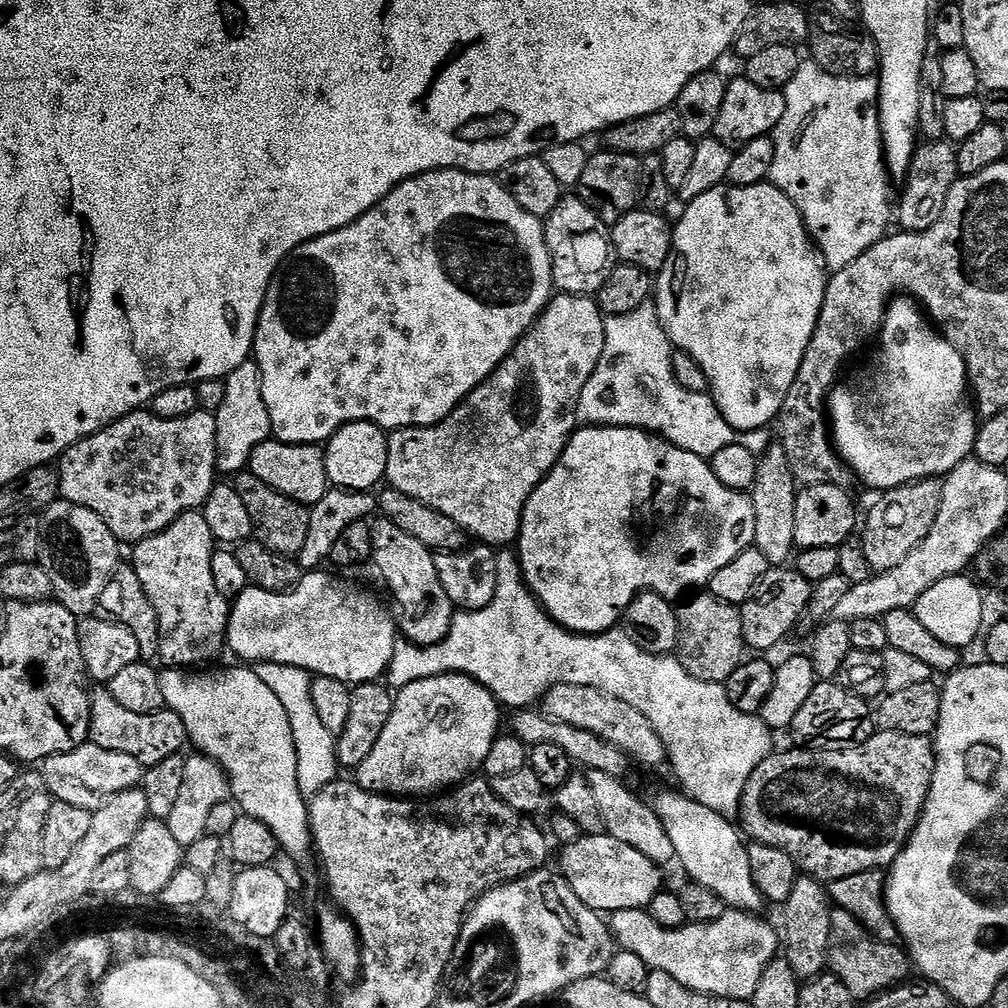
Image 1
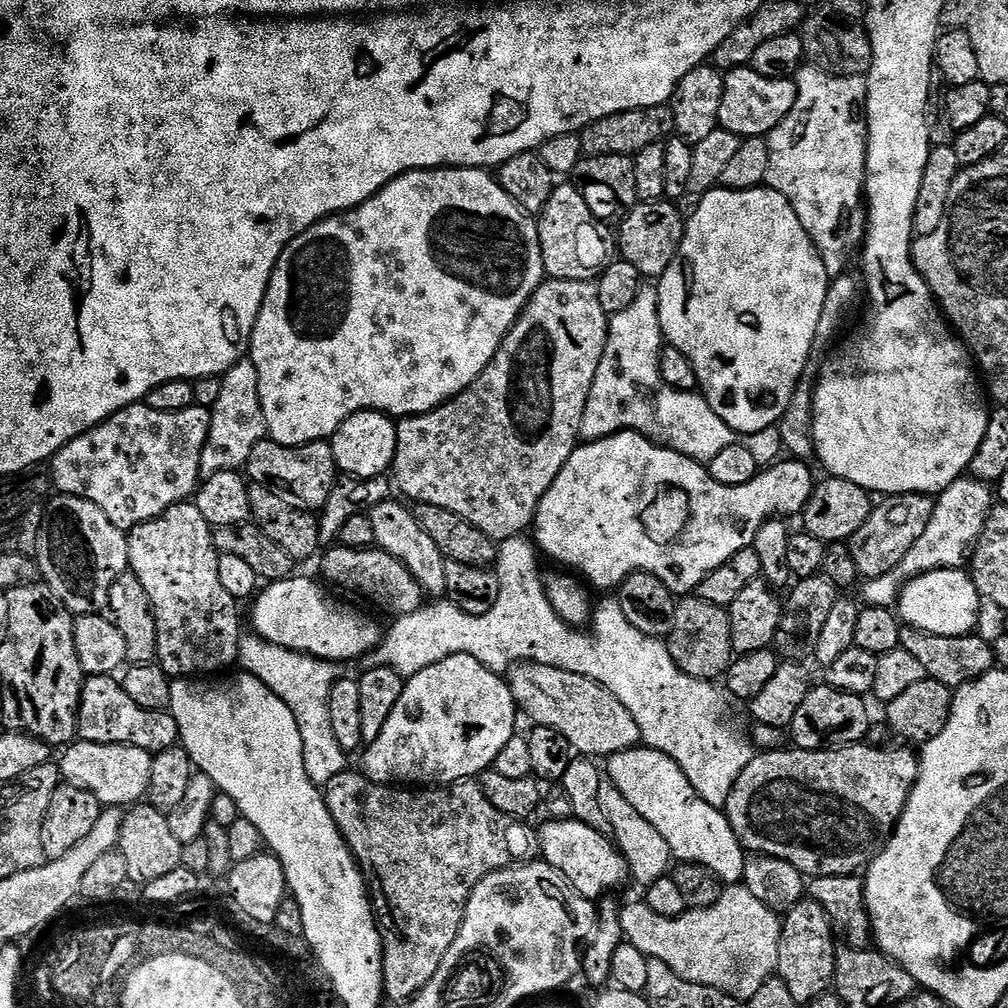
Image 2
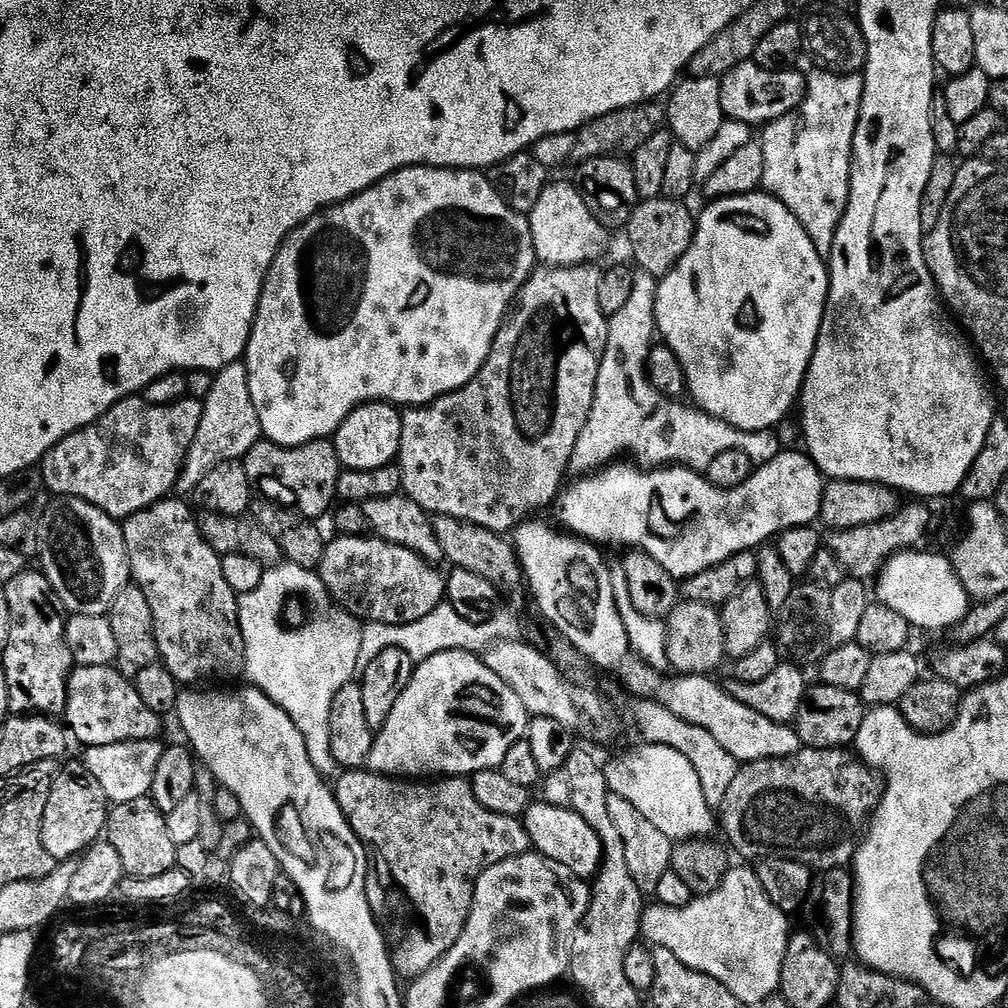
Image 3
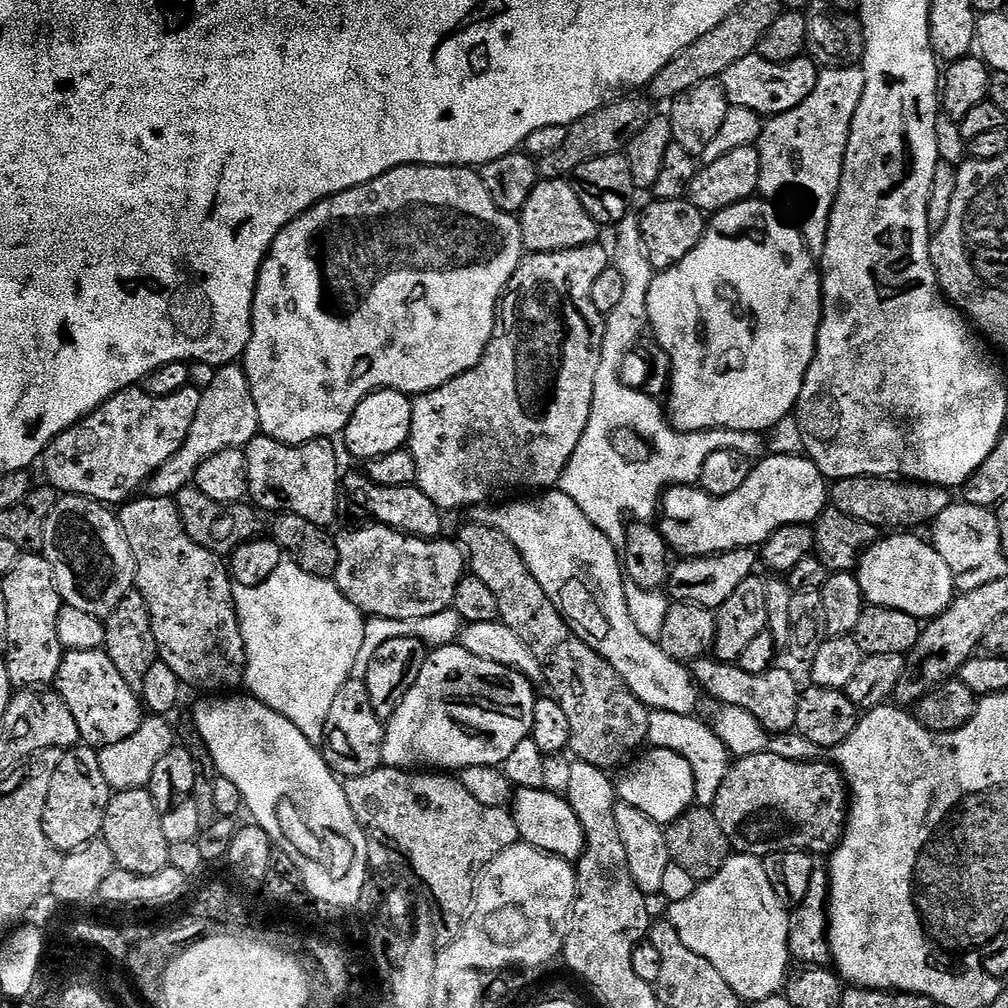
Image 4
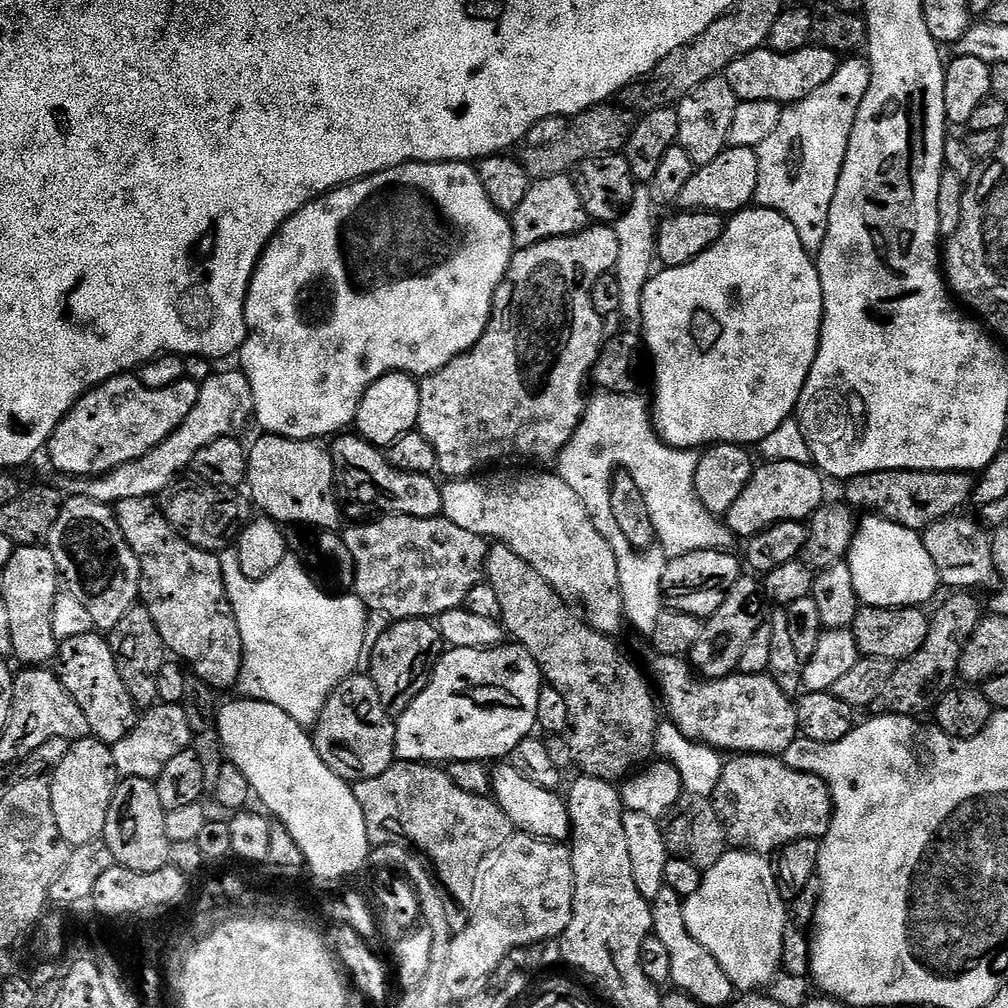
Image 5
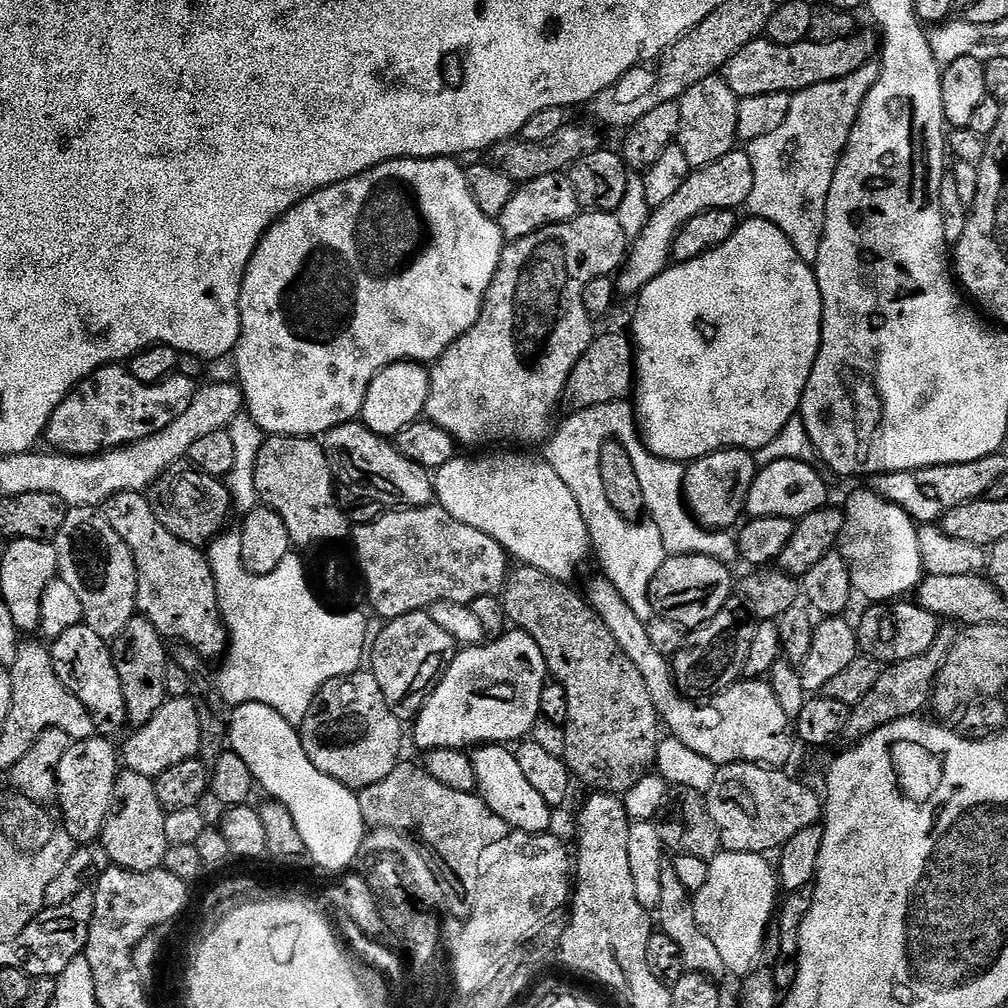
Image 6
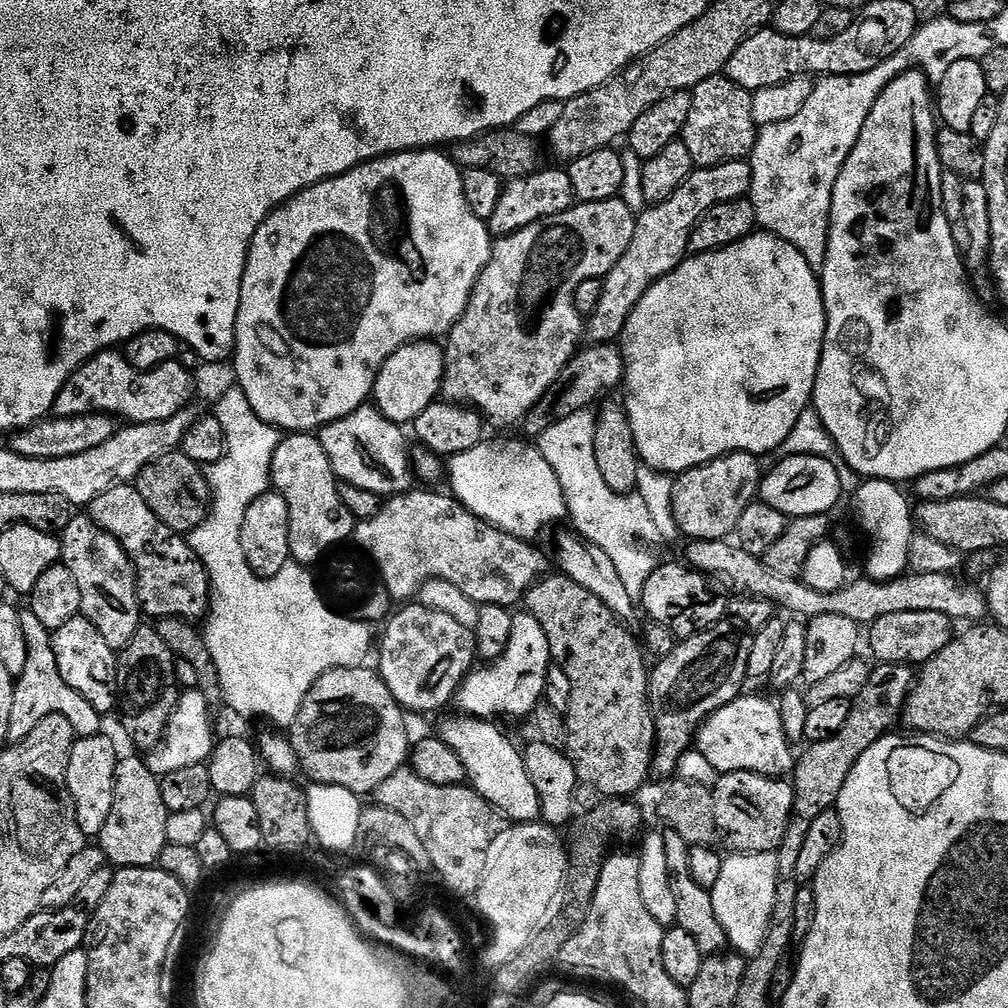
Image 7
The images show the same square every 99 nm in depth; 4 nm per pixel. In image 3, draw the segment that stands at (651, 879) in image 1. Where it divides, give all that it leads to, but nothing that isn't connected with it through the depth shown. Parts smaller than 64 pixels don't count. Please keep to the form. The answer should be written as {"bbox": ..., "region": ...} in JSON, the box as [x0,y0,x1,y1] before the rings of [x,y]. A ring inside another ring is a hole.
{"bbox":[522,802,602,878],"region":[[[543,802],[528,805],[522,817],[524,828],[530,834],[532,848],[544,859],[552,861],[571,875],[581,878],[595,877],[600,868],[602,846],[598,834],[572,807],[563,808]]]}

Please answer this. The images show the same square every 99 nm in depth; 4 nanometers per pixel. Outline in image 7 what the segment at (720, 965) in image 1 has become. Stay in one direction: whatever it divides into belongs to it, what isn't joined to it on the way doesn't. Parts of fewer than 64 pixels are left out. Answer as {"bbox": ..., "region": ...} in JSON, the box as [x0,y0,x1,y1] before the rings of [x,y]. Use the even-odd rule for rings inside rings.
{"bbox":[710,852,778,958],"region":[[[738,852],[723,857],[722,874],[710,889],[712,906],[729,945],[739,955],[751,958],[758,954],[774,914],[774,890],[778,890],[776,852]]]}

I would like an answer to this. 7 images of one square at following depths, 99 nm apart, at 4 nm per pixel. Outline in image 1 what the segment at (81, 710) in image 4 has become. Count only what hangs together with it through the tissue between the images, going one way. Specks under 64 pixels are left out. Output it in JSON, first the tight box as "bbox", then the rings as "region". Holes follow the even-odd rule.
{"bbox":[88,687,189,768],"region":[[[107,687],[91,693],[90,730],[88,739],[93,744],[102,746],[102,750],[118,750],[118,754],[130,754],[130,758],[138,758],[145,768],[163,762],[165,758],[181,755],[189,743],[188,731],[178,718],[178,714],[170,711],[155,712],[154,714],[133,714],[125,710],[119,702],[108,693]]]}

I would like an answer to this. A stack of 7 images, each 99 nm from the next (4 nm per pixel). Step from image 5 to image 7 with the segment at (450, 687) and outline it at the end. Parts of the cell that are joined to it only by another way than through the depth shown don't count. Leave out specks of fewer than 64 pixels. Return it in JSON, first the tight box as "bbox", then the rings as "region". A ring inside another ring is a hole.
{"bbox":[455,610,552,718],"region":[[[526,610],[517,611],[514,615],[514,630],[510,630],[510,638],[503,652],[497,659],[480,666],[484,668],[477,667],[465,676],[463,684],[456,690],[455,707],[460,707],[457,709],[463,715],[481,718],[531,717],[537,704],[544,699],[546,674],[552,663],[550,642],[546,642],[546,630],[542,630],[538,618]]]}

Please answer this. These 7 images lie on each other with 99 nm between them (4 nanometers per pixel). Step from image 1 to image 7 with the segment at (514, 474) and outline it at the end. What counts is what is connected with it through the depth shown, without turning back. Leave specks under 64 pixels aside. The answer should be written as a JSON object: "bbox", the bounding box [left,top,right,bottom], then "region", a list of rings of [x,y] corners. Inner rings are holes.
{"bbox":[443,198,637,425],"region":[[[619,198],[603,200],[602,202],[590,202],[589,204],[577,202],[572,205],[570,210],[566,210],[562,214],[554,214],[550,218],[542,218],[514,234],[499,237],[492,245],[490,258],[486,262],[486,266],[470,294],[470,302],[466,306],[462,318],[454,325],[452,331],[448,333],[446,343],[443,345],[443,399],[448,402],[455,402],[461,406],[468,405],[475,408],[477,412],[487,417],[491,423],[493,420],[496,424],[519,425],[523,421],[524,415],[538,402],[538,398],[542,398],[542,394],[546,394],[546,390],[550,390],[550,386],[554,386],[558,374],[562,374],[564,367],[569,364],[572,357],[576,355],[581,347],[580,336],[582,340],[586,332],[586,320],[574,306],[574,290],[578,290],[578,286],[582,286],[582,282],[599,280],[607,276],[608,271],[618,262],[618,258],[622,258],[622,254],[626,254],[626,250],[634,238],[636,217],[637,213],[632,212],[630,206],[626,206],[626,202]]]}

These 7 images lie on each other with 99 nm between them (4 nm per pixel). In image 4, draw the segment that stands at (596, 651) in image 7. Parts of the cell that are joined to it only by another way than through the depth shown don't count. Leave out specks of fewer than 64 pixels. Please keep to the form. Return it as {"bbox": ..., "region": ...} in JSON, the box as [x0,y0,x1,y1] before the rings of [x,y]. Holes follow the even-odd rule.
{"bbox":[458,522,650,770],"region":[[[469,522],[461,530],[460,536],[458,535],[458,543],[466,553],[466,564],[471,575],[477,576],[494,594],[500,611],[500,623],[510,626],[510,630],[514,630],[514,634],[518,634],[518,638],[522,638],[522,642],[530,646],[534,658],[538,658],[540,667],[544,670],[546,685],[548,684],[549,690],[552,691],[549,693],[562,706],[562,711],[570,722],[568,748],[571,755],[576,760],[590,762],[590,766],[605,770],[613,770],[612,768],[616,767],[619,769],[629,757],[645,747],[650,710],[632,693],[630,686],[626,686],[626,682],[616,673],[614,666],[606,662],[606,658],[602,658],[593,648],[586,646],[582,638],[572,633],[572,627],[564,619],[564,615],[554,606],[554,602],[550,602],[550,598],[546,598],[546,590],[538,586],[538,578],[530,574],[530,566],[526,566],[522,554],[518,554],[514,542],[510,542],[510,538],[502,534],[502,530],[492,528],[488,524]]]}

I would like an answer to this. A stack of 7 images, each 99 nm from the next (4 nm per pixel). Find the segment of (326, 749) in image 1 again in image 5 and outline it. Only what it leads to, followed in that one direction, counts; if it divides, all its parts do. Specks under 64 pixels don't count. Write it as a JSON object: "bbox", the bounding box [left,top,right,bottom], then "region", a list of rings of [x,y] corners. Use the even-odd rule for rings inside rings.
{"bbox":[219,550,369,730],"region":[[[225,550],[219,553],[219,557],[228,601],[238,622],[238,634],[242,634],[244,661],[239,691],[244,691],[241,693],[249,700],[261,700],[278,706],[278,710],[286,710],[286,714],[290,714],[290,718],[305,730],[315,728],[329,694],[361,667],[362,646],[369,639],[368,609],[355,594],[329,594],[322,590],[304,565],[291,554],[278,570],[274,570],[274,574],[261,580],[251,580],[242,574],[235,550]]]}

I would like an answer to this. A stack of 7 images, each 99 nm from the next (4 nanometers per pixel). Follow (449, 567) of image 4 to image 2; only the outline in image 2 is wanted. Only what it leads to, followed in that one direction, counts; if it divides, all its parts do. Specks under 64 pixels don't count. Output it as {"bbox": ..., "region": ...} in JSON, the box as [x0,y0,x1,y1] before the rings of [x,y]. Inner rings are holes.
{"bbox":[320,546,426,618],"region":[[[332,546],[328,553],[323,553],[324,561],[320,568],[324,571],[323,579],[329,585],[341,588],[352,596],[361,596],[368,604],[373,604],[380,612],[385,612],[388,618],[397,616],[409,616],[421,611],[425,607],[426,593],[418,586],[414,574],[398,558],[380,551],[373,546],[371,548],[346,548]]]}

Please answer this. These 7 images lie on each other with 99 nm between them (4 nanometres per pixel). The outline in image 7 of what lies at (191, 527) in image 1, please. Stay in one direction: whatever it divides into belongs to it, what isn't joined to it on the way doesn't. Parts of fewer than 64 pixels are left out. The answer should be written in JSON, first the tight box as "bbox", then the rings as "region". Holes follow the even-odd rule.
{"bbox":[90,484,212,622],"region":[[[119,484],[110,490],[106,490],[98,498],[94,498],[90,505],[90,515],[102,530],[106,530],[126,550],[131,558],[136,571],[136,593],[140,599],[140,611],[145,617],[165,620],[171,616],[180,616],[183,620],[200,622],[207,617],[212,598],[212,587],[208,581],[208,575],[204,564],[196,556],[196,551],[188,544],[187,539],[181,533],[170,530],[150,506],[146,506],[146,498],[138,494],[138,490],[132,484]]]}

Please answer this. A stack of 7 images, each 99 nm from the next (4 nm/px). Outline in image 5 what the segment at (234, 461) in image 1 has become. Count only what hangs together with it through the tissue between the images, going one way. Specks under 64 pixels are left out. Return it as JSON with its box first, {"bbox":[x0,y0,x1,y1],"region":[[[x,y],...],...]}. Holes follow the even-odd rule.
{"bbox":[67,371,253,506],"region":[[[243,371],[220,372],[213,374],[204,384],[200,385],[198,402],[190,414],[150,454],[130,462],[126,466],[118,466],[112,472],[107,472],[105,476],[94,476],[91,478],[72,478],[67,481],[68,496],[85,496],[91,500],[97,500],[99,504],[115,506],[126,498],[153,498],[159,497],[161,492],[166,491],[181,474],[187,473],[192,466],[194,454],[214,442],[218,438],[233,435],[243,426],[247,420],[253,419],[252,411],[252,387],[244,376]]]}

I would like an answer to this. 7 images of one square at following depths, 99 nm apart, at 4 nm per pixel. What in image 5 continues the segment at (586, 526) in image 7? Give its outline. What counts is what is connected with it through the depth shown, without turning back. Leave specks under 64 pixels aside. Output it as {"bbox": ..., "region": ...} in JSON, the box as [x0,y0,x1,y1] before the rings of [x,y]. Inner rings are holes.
{"bbox":[558,391,734,636],"region":[[[605,391],[596,395],[600,396],[594,397],[593,400],[591,397],[585,403],[584,417],[581,418],[580,425],[576,427],[570,442],[559,454],[558,475],[566,482],[566,486],[570,486],[570,490],[574,490],[574,494],[578,494],[578,498],[582,498],[582,506],[586,506],[594,528],[598,530],[598,534],[602,535],[615,554],[625,621],[630,626],[632,624],[644,636],[651,636],[655,627],[658,626],[658,618],[666,608],[661,584],[668,558],[682,554],[694,554],[698,550],[726,552],[733,547],[734,537],[727,523],[701,514],[700,500],[696,497],[694,490],[694,474],[698,470],[701,453],[691,448],[672,448],[662,440],[660,433],[656,430],[649,401],[647,404],[646,401],[639,400],[639,395],[623,396],[617,392]],[[617,470],[628,472],[630,478],[638,482],[638,490],[642,490],[646,510],[650,510],[650,522],[654,522],[656,544],[664,547],[665,556],[658,551],[658,548],[645,550],[634,548],[623,537],[622,530],[619,529],[618,522],[614,520],[610,507],[610,486]]]}

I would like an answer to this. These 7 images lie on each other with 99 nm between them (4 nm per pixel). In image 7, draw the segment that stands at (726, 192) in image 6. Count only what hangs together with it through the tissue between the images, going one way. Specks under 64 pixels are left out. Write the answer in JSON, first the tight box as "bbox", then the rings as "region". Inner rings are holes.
{"bbox":[586,160,751,344],"region":[[[731,160],[718,166],[696,168],[690,178],[686,178],[686,182],[682,182],[670,198],[666,198],[666,202],[645,207],[636,217],[634,238],[626,254],[622,254],[622,258],[618,258],[607,276],[603,277],[602,302],[598,302],[598,310],[594,310],[594,314],[586,320],[587,339],[590,338],[592,344],[619,341],[642,294],[646,294],[654,282],[670,274],[689,255],[688,243],[696,223],[714,206],[745,199],[751,190],[751,163],[748,160]]]}

